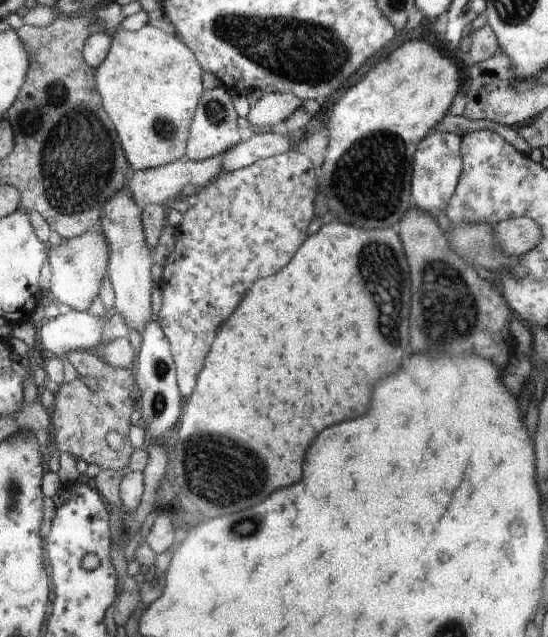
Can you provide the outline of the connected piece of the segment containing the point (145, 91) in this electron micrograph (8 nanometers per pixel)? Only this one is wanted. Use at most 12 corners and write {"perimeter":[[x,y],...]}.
{"perimeter":[[114,34],[96,69],[135,170],[185,160],[205,90],[181,37]]}

